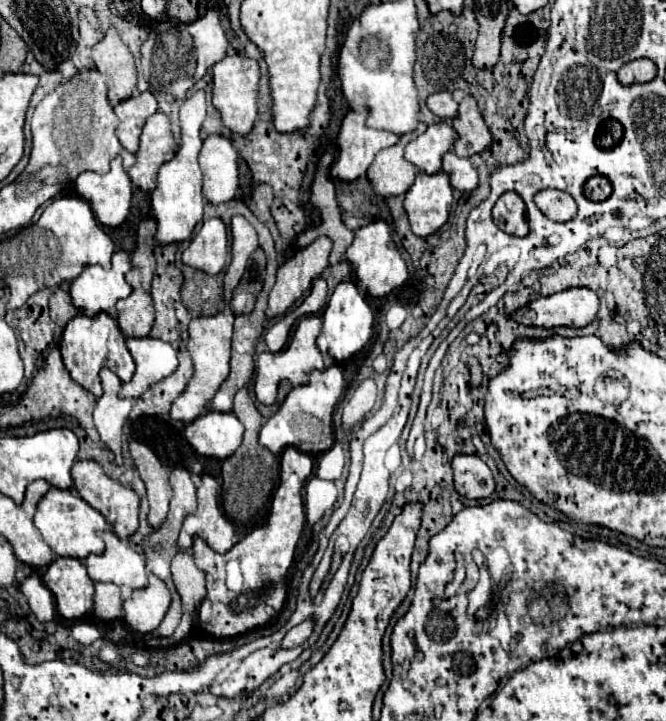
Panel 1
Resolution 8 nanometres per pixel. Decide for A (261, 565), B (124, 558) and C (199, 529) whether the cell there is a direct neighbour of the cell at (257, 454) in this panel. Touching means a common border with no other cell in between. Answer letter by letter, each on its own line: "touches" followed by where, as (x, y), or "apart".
A: touches (279, 478)
B: apart
C: touches (221, 506)

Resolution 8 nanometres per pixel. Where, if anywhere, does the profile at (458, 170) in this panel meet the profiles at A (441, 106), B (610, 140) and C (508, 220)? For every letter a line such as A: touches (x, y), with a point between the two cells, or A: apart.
A: apart
B: apart
C: apart

